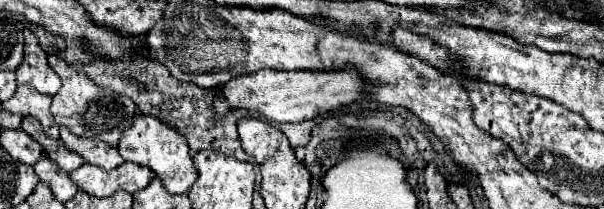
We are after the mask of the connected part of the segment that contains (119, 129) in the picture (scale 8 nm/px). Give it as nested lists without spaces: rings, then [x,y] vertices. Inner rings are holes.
[[[55,53],[49,55],[49,65],[63,81],[63,85],[57,91],[57,95],[53,97],[53,105],[51,105],[51,113],[57,121],[57,125],[69,127],[75,135],[81,135],[81,137],[87,137],[87,139],[97,139],[97,141],[103,141],[103,143],[109,143],[109,145],[117,147],[123,131],[131,127],[131,121],[137,113],[135,103],[129,97],[117,95],[111,89],[95,85],[89,77],[75,71],[71,65],[67,65]]]

